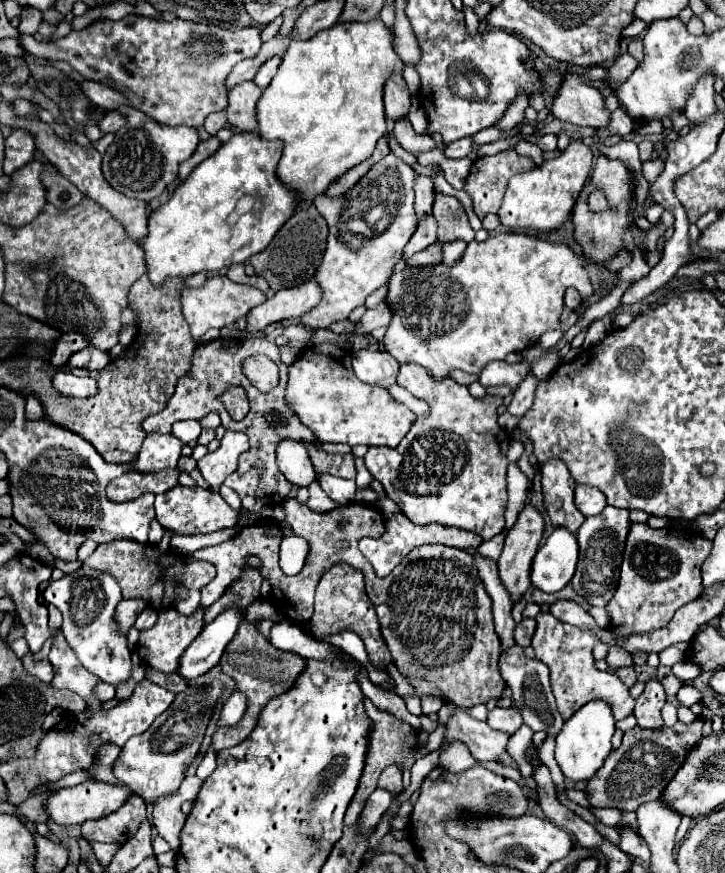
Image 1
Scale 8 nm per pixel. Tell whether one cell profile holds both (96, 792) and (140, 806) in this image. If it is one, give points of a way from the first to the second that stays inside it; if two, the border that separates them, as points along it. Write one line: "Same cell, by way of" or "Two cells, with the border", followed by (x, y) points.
Two cells, with the border (80, 827), (86, 821), (101, 819), (106, 815), (110, 815), (110, 813), (119, 809), (121, 804), (124, 804), (131, 794)

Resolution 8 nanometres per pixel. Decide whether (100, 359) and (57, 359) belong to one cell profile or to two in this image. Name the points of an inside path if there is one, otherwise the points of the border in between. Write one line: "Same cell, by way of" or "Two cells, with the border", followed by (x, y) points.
Two cells, with the border (66, 366), (67, 362), (70, 360), (70, 357), (74, 355), (74, 353), (77, 353), (78, 351), (81, 351), (82, 349), (91, 346)

